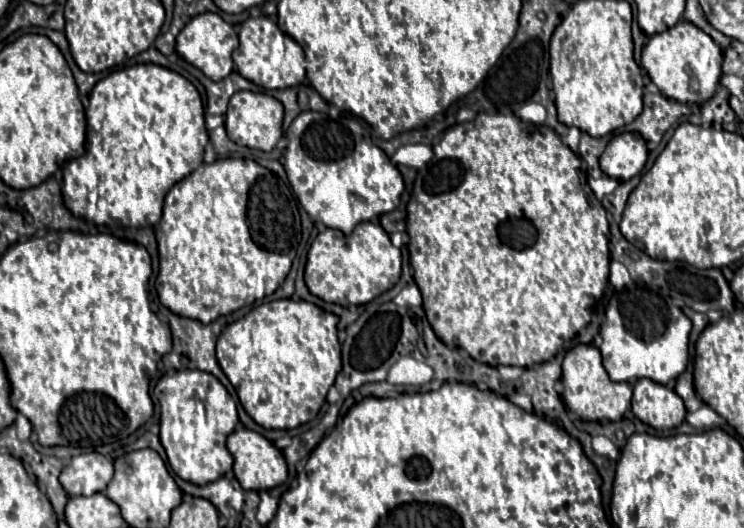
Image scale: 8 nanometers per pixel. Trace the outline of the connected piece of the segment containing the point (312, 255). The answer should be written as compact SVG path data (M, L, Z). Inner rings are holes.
M370 221L358 223L346 237L342 231L326 229L314 239L306 261L306 285L312 295L338 303L362 305L388 291L400 279L400 249L392 245L388 233Z

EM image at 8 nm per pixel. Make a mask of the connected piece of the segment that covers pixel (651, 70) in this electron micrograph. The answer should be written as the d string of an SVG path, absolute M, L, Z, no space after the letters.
M680 19L674 27L650 37L642 51L642 67L666 97L682 103L704 103L718 87L722 75L722 51L700 27Z

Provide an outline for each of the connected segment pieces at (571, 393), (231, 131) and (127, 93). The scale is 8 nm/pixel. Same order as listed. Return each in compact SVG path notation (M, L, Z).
M576 345L570 349L564 357L562 363L562 385L564 385L564 405L580 415L586 421L600 421L600 419L610 419L610 421L620 421L626 409L630 407L632 399L632 387L628 383L614 383L604 365L602 365L602 355L596 345Z
M238 91L232 95L228 111L226 111L226 131L228 137L238 143L246 145L250 149L260 151L272 151L276 143L282 137L282 119L284 119L284 107L278 99L266 95L266 93L252 93L252 91Z
M138 63L96 83L86 119L88 151L64 165L66 207L97 225L107 225L111 218L126 227L156 225L166 193L202 163L208 131L198 89L176 71Z

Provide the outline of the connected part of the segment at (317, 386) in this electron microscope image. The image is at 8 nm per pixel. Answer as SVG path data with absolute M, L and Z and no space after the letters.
M278 299L254 307L242 319L228 325L216 342L216 358L246 413L266 429L294 429L314 419L326 399L328 389L340 371L338 317L308 301Z

